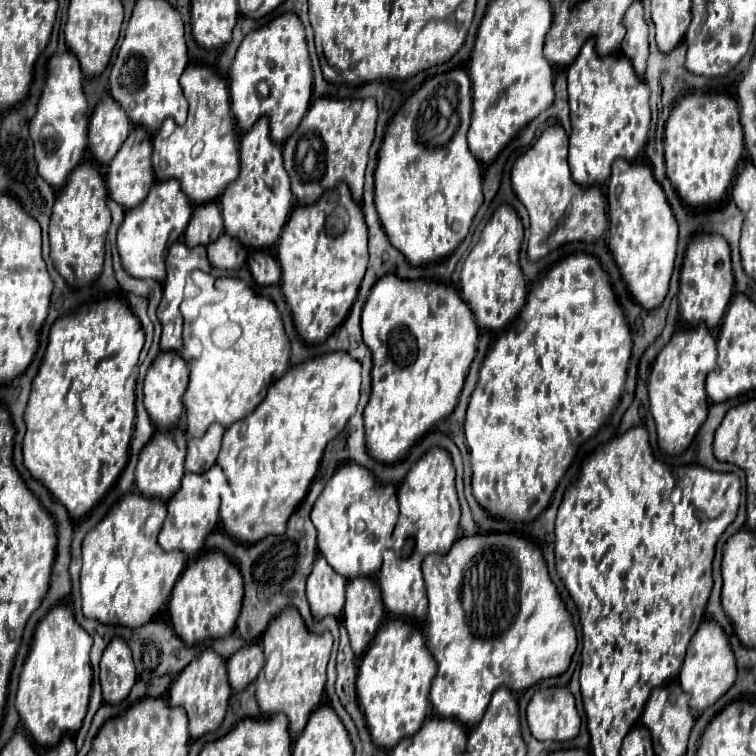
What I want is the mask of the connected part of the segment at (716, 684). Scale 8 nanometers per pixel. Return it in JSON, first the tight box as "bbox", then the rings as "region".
{"bbox":[680,619,736,713],"region":[[[704,619],[702,627],[694,633],[694,639],[690,641],[690,647],[686,651],[686,659],[682,663],[680,671],[680,685],[684,693],[690,697],[690,707],[696,713],[702,713],[706,707],[714,705],[736,681],[736,659],[730,649],[730,641],[726,639],[726,633],[718,623],[712,619]]]}

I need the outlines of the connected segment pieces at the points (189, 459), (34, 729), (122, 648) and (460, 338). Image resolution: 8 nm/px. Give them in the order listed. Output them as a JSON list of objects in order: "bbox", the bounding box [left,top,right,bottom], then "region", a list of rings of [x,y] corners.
[{"bbox":[186,423,224,473],"region":[[[214,423],[208,427],[204,437],[190,439],[188,455],[186,455],[186,471],[192,471],[192,473],[208,471],[216,463],[222,435],[224,435],[224,427]]]},{"bbox":[16,605,92,745],"region":[[[66,605],[52,607],[38,623],[16,693],[20,721],[36,743],[56,745],[64,733],[76,733],[80,729],[92,693],[90,647],[90,635],[76,623]]]},{"bbox":[100,637,138,703],"region":[[[114,637],[100,661],[100,683],[106,703],[120,703],[128,697],[138,673],[132,661],[132,651],[124,639]]]},{"bbox":[362,271,478,463],"region":[[[396,271],[386,273],[382,279],[378,279],[378,283],[372,287],[370,291],[370,299],[366,299],[366,307],[362,311],[362,337],[364,343],[368,345],[368,349],[372,351],[372,393],[370,393],[370,401],[364,409],[364,429],[366,429],[366,447],[368,453],[382,461],[382,463],[398,463],[404,459],[406,451],[414,445],[414,441],[418,441],[436,421],[448,417],[456,403],[458,403],[458,395],[462,391],[468,367],[476,355],[476,343],[478,343],[478,325],[474,323],[474,315],[470,315],[470,307],[466,307],[466,303],[462,303],[462,297],[458,295],[458,291],[454,287],[448,287],[444,283],[436,283],[436,281],[424,281],[424,279],[400,279],[396,275]]]}]

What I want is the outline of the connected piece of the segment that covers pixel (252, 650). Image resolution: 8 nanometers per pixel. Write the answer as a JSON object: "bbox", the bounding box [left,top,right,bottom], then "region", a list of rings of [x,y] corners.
{"bbox":[228,643,264,691],"region":[[[250,643],[238,649],[228,659],[228,679],[230,679],[232,689],[242,691],[248,683],[256,679],[262,665],[264,665],[264,653],[262,653],[260,643]]]}

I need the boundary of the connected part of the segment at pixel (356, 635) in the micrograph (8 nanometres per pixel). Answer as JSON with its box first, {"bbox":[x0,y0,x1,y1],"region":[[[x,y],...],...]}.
{"bbox":[344,577,384,657],"region":[[[368,577],[350,579],[346,587],[344,625],[350,635],[350,645],[356,657],[360,657],[374,639],[384,617],[384,603],[378,585]]]}

